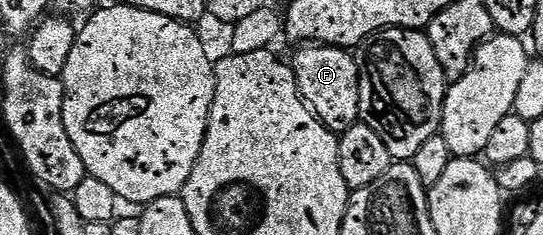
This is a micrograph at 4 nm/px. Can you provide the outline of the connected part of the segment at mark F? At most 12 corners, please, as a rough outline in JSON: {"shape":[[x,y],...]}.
{"shape":[[310,43],[295,55],[298,90],[336,135],[360,121],[359,62]]}

